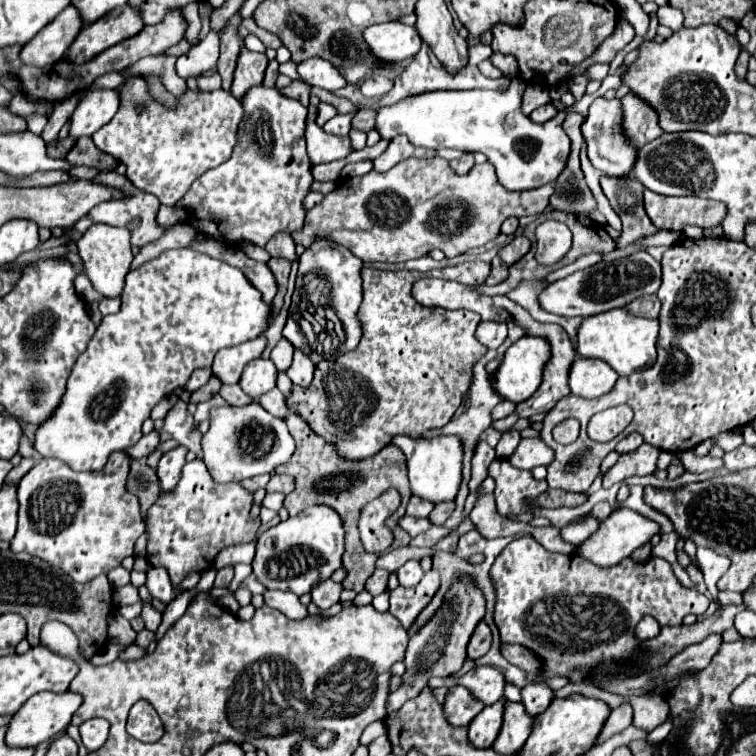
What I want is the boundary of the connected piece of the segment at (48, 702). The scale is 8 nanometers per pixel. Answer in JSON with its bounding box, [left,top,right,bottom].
[8,692,82,748]

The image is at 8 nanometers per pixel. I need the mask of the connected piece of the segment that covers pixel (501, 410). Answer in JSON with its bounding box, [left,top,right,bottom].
[492,400,516,420]

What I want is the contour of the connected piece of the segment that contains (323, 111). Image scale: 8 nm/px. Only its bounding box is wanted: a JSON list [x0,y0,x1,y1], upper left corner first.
[316,102,338,126]

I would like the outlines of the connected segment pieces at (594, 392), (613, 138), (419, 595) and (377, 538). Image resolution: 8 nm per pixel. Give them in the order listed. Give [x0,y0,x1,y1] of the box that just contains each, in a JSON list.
[[570,358,618,398],[582,98,636,176],[390,570,440,630],[360,490,400,554]]

